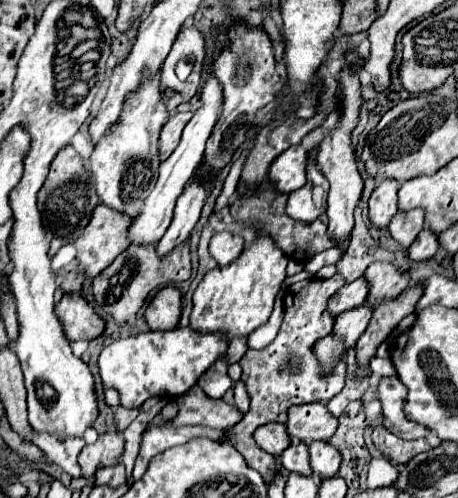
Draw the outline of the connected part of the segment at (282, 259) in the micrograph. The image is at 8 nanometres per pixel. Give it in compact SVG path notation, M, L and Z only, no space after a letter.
M257 231L255 241L251 243L251 247L245 247L245 251L241 251L239 259L205 273L193 293L191 327L199 333L225 331L229 339L237 335L249 335L259 325L267 323L281 283L287 277L285 267L287 257L283 255L283 251L275 247L275 241L269 235Z

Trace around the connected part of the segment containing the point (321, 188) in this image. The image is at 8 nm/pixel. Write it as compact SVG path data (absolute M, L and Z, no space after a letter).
M309 159L307 183L301 189L295 189L293 193L289 193L287 215L303 223L315 221L327 209L327 191L329 191L327 179L321 175L315 161Z

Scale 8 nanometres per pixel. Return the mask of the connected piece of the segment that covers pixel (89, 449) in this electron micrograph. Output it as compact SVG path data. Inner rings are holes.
M103 433L93 445L85 445L79 453L79 465L83 469L83 477L93 477L97 469L105 465L113 465L123 455L123 435L121 433Z

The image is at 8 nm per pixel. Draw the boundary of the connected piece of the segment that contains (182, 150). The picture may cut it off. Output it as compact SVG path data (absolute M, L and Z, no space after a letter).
M211 75L201 91L201 107L195 111L191 123L185 127L183 131L183 137L181 137L181 143L179 147L175 149L175 153L161 163L159 167L159 179L157 179L157 185L155 189L151 191L151 195L147 197L141 213L137 215L133 227L129 229L129 239L131 243L155 243L163 237L163 233L167 231L171 219L173 219L173 209L175 209L175 201L177 197L183 193L187 181L193 177L195 173L195 167L199 165L199 161L203 159L203 151L205 151L205 141L209 139L211 131L213 131L213 125L217 121L217 115L219 115L219 109L221 109L221 99L223 99L223 89L221 89L221 83L219 79L215 79L215 75Z

